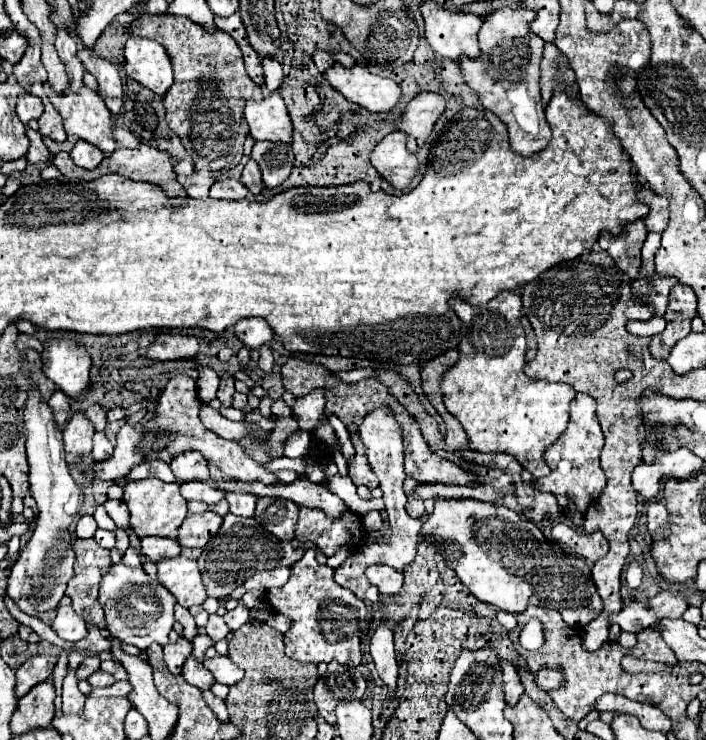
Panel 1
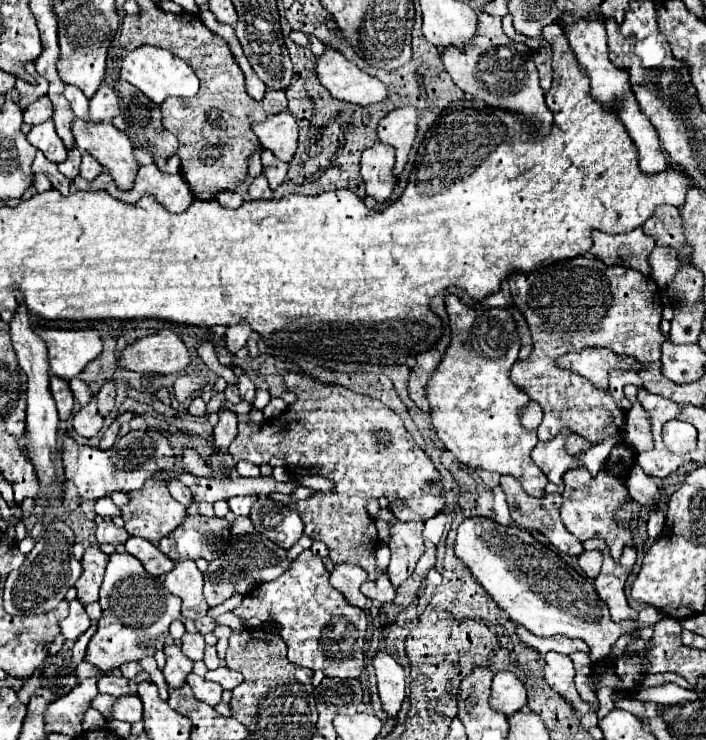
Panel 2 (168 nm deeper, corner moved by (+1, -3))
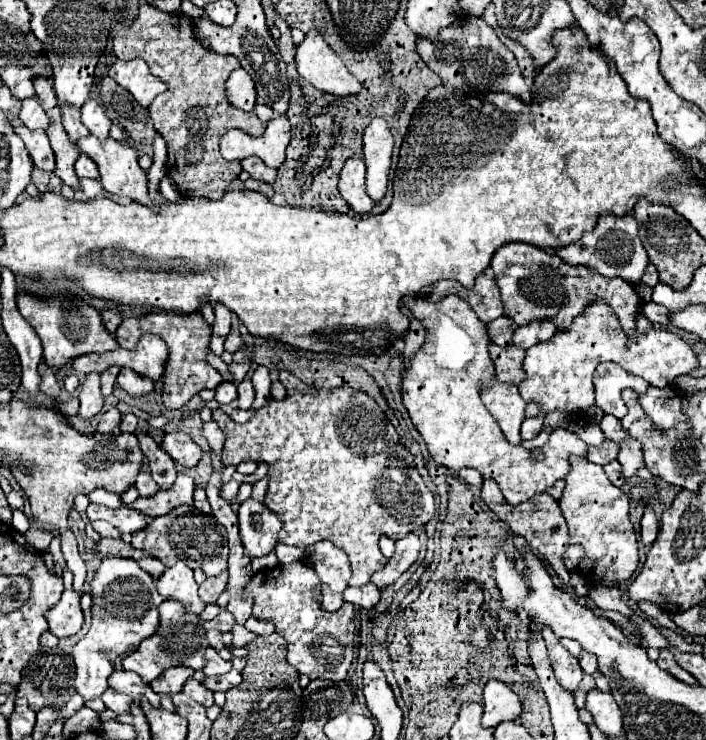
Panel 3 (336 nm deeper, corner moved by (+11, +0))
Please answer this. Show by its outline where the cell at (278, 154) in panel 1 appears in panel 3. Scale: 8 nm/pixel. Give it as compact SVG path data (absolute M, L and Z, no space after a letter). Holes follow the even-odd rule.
M246 157L246 159L242 159L242 169L244 171L248 171L250 173L250 177L254 177L254 179L258 179L258 181L264 181L264 183L274 183L274 179L276 179L276 169L272 169L272 167L268 167L262 159L258 159L258 157Z

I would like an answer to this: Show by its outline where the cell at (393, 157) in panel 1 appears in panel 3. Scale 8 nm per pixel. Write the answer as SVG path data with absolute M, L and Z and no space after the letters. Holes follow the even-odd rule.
M350 157L344 163L338 189L356 213L368 213L374 207L372 197L366 193L366 165L362 157Z

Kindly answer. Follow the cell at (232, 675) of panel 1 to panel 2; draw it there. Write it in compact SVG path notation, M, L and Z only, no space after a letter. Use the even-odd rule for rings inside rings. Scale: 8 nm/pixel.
M220 666L220 668L216 668L216 670L208 670L208 672L206 672L206 678L208 678L210 682L218 682L224 690L234 690L234 688L244 680L244 676L242 676L240 672L230 670L230 668L226 668L226 666Z

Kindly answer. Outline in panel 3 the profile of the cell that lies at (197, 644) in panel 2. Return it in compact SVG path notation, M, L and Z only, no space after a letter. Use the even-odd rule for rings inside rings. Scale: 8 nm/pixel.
M174 599L164 601L160 605L160 631L156 631L156 635L152 635L152 639L146 639L144 643L140 643L136 653L126 655L122 659L122 669L138 673L144 679L144 683L150 683L152 679L156 679L156 661L158 661L160 669L174 667L176 663L188 665L192 669L202 669L204 667L202 653L208 647L208 641L204 637L204 629L198 627L198 621L200 621L200 617L188 615L184 611L184 607L180 607L180 601L174 601Z

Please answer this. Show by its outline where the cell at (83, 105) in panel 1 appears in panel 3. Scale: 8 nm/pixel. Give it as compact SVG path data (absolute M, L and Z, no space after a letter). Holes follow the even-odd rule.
M88 135L88 137L80 137L78 139L78 147L84 155L88 155L96 165L98 165L98 171L100 171L100 181L104 185L104 189L108 193L114 193L114 195L126 195L138 203L144 203L144 205L154 205L148 197L148 187L146 187L146 173L144 169L138 167L138 153L136 149L132 149L130 145L126 143L120 143L112 137L100 141L98 137L94 135Z

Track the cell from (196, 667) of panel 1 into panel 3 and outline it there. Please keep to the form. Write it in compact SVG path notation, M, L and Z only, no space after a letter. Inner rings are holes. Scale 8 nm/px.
M192 677L184 683L184 689L182 691L188 697L192 697L194 701L198 701L200 705L204 705L204 707L212 707L214 705L214 693L208 687L204 687L202 683L198 683L196 679L192 679Z

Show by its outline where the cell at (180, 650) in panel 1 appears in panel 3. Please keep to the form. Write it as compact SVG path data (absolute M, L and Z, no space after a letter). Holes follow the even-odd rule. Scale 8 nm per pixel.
M176 665L176 667L166 669L158 679L154 679L149 685L156 693L172 695L172 693L178 693L184 685L184 679L188 679L192 675L194 675L194 669L184 667L184 665Z

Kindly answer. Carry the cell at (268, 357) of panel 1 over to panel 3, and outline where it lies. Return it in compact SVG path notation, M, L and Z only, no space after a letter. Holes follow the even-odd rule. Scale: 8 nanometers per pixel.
M232 329L230 331L230 335L228 335L228 339L226 339L226 351L230 351L230 353L236 353L238 349L242 349L244 347L244 341L242 341L242 337L240 337L240 331L238 329Z

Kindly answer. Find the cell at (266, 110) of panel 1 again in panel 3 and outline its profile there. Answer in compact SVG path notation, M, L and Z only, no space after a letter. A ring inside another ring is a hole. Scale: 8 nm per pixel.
M278 115L268 121L262 137L252 137L239 129L230 129L222 136L220 153L224 159L244 159L260 157L268 167L278 169L284 161L284 151L290 143L290 121Z

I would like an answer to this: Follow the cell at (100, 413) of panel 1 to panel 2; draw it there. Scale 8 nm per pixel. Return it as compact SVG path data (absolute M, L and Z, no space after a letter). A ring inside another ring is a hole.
M108 378L108 380L102 384L102 388L100 388L100 392L98 392L96 396L98 396L98 412L100 412L104 418L108 418L110 412L112 412L112 408L114 408L114 398L116 398L114 378Z

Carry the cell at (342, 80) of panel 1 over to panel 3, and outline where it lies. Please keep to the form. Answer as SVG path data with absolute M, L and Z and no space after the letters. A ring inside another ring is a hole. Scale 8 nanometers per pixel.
M306 33L306 39L296 47L296 69L316 89L332 95L360 93L362 85L344 67L342 59L328 47L320 33Z

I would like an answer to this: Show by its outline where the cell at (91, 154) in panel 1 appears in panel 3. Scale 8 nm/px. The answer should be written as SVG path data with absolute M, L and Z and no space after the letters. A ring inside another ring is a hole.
M80 155L78 161L76 161L76 175L78 177L90 177L90 179L96 179L98 177L98 167L96 163L92 163L92 159L88 155Z

